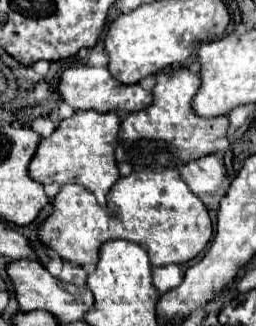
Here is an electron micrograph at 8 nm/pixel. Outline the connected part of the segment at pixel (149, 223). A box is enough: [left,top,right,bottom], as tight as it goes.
[38,168,212,266]

